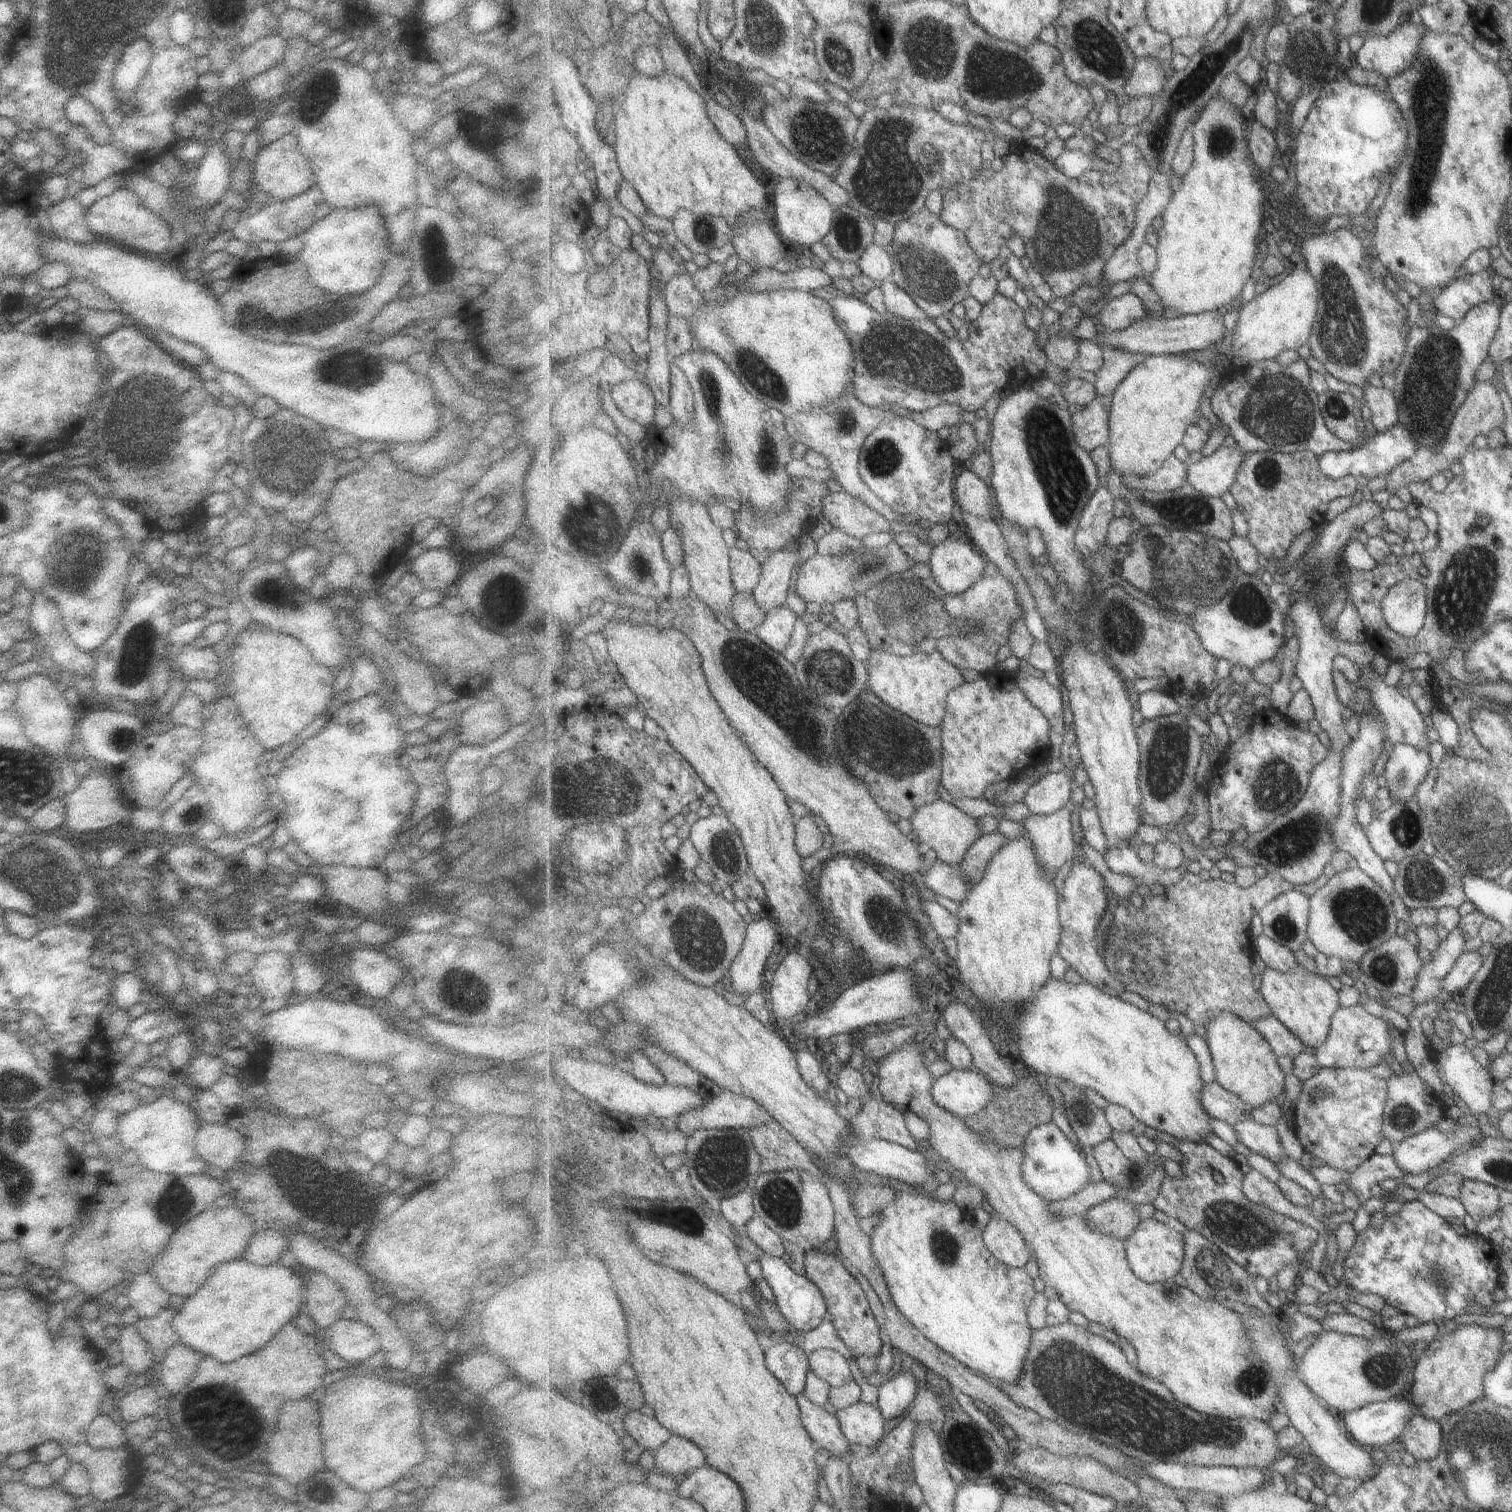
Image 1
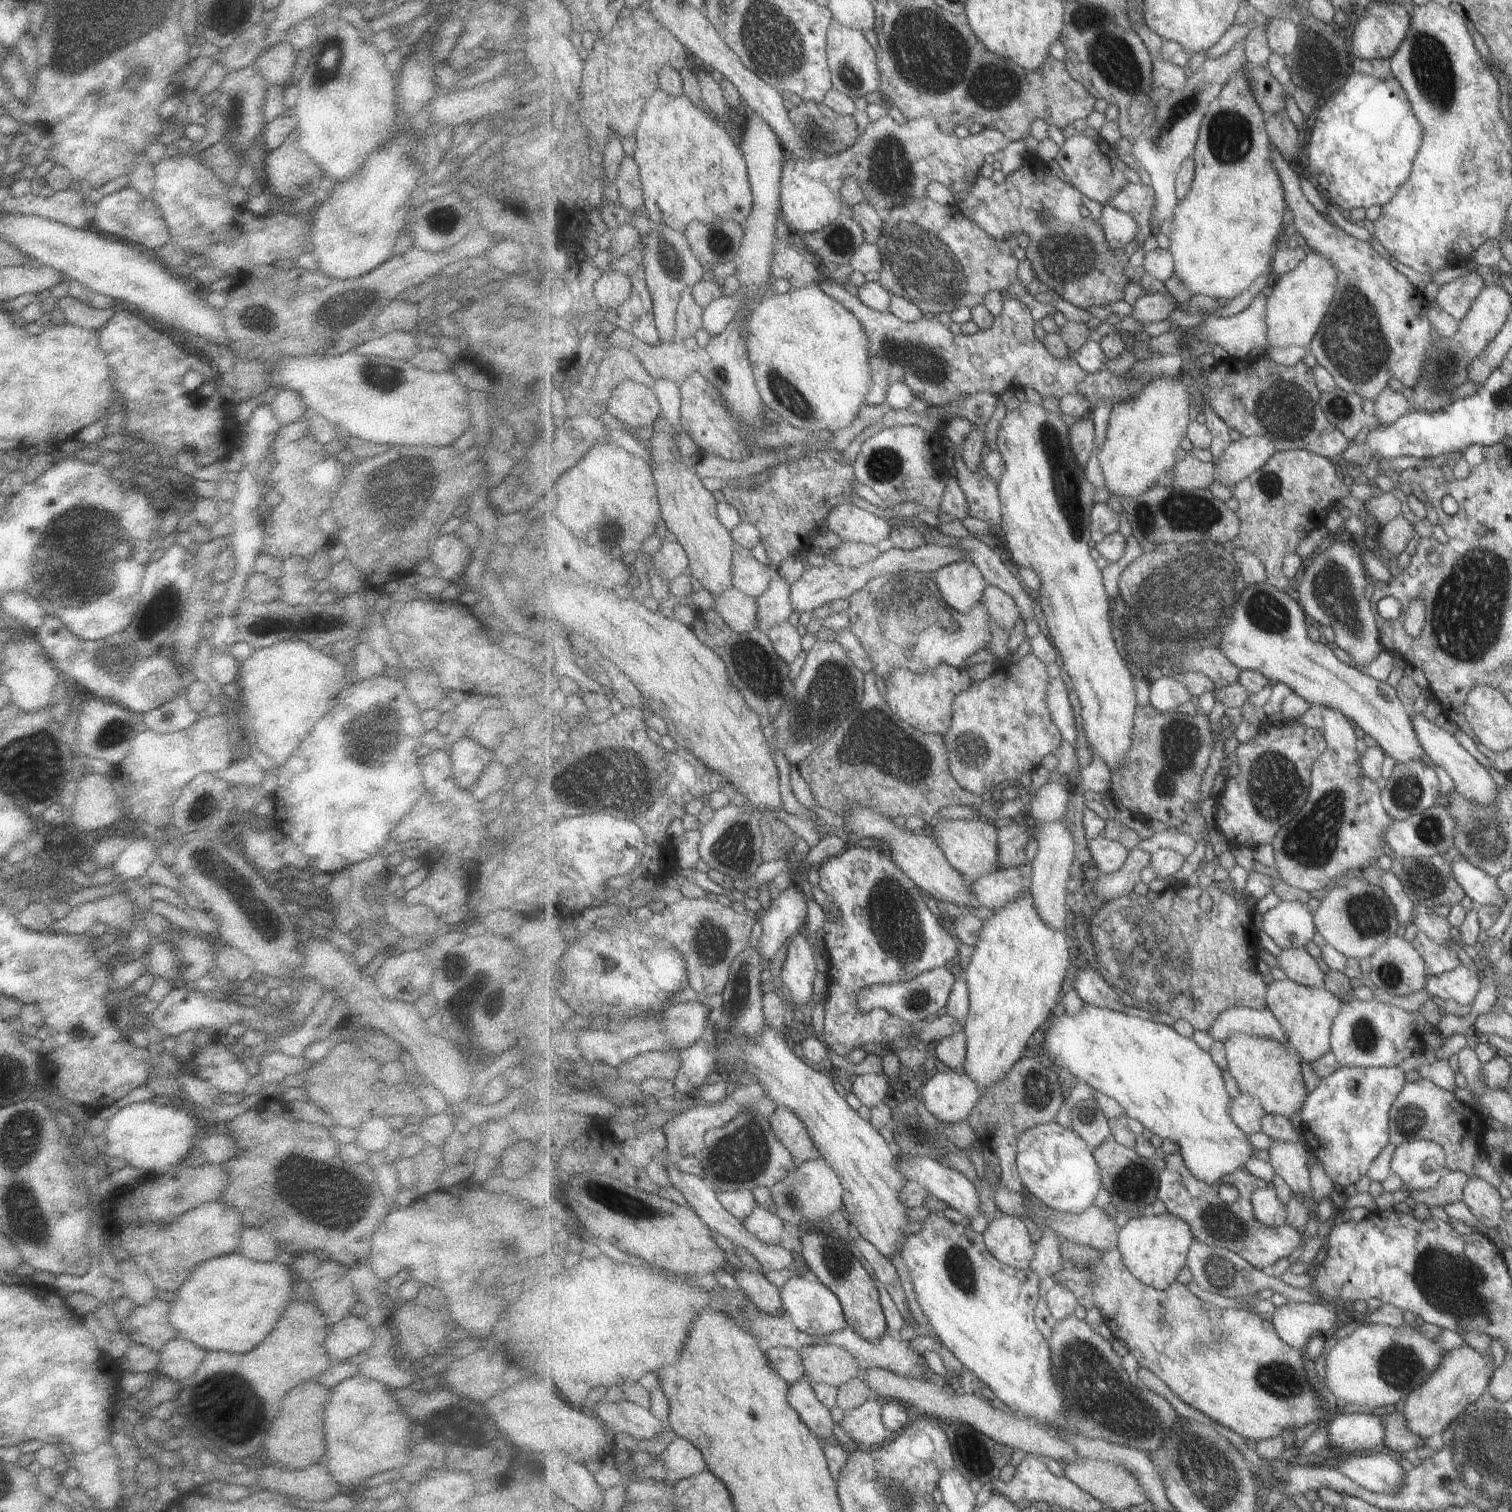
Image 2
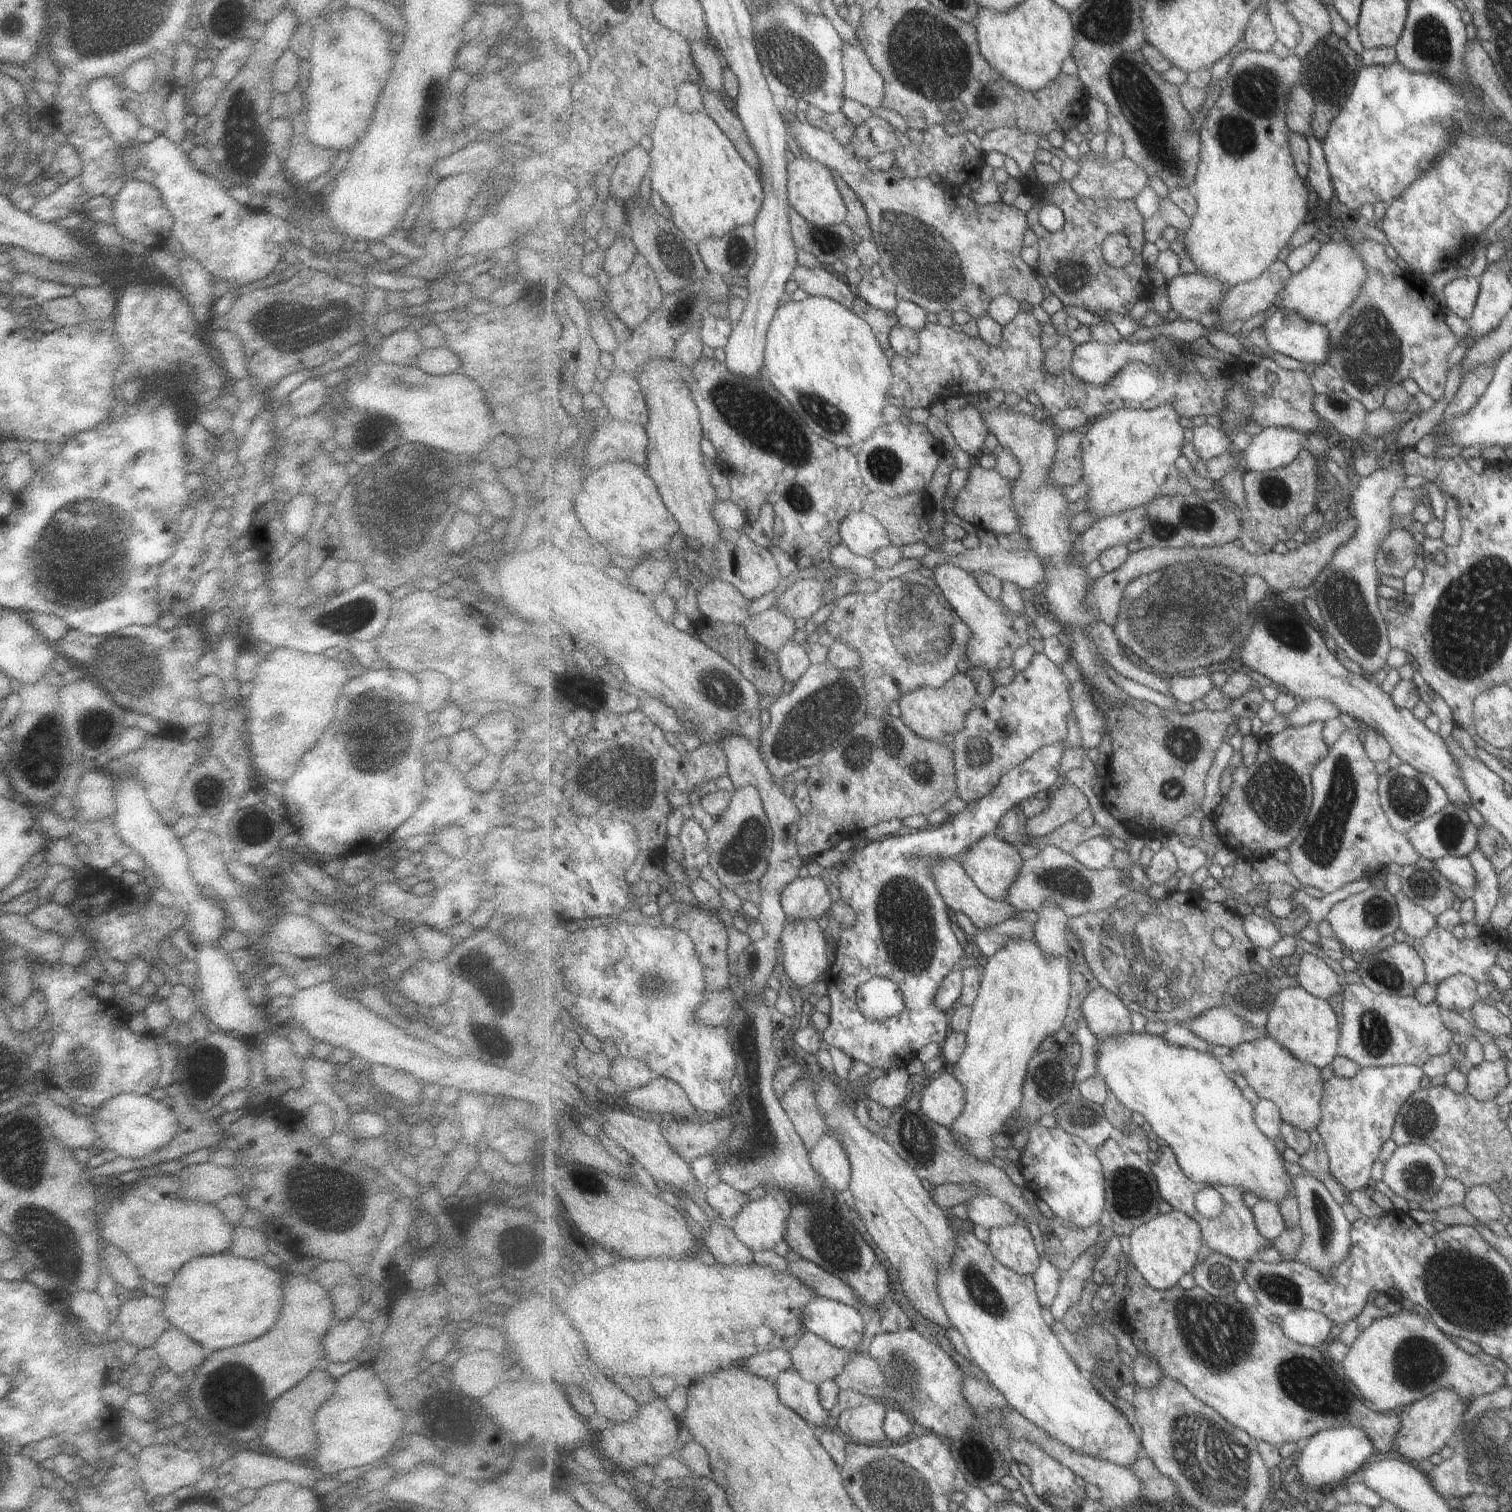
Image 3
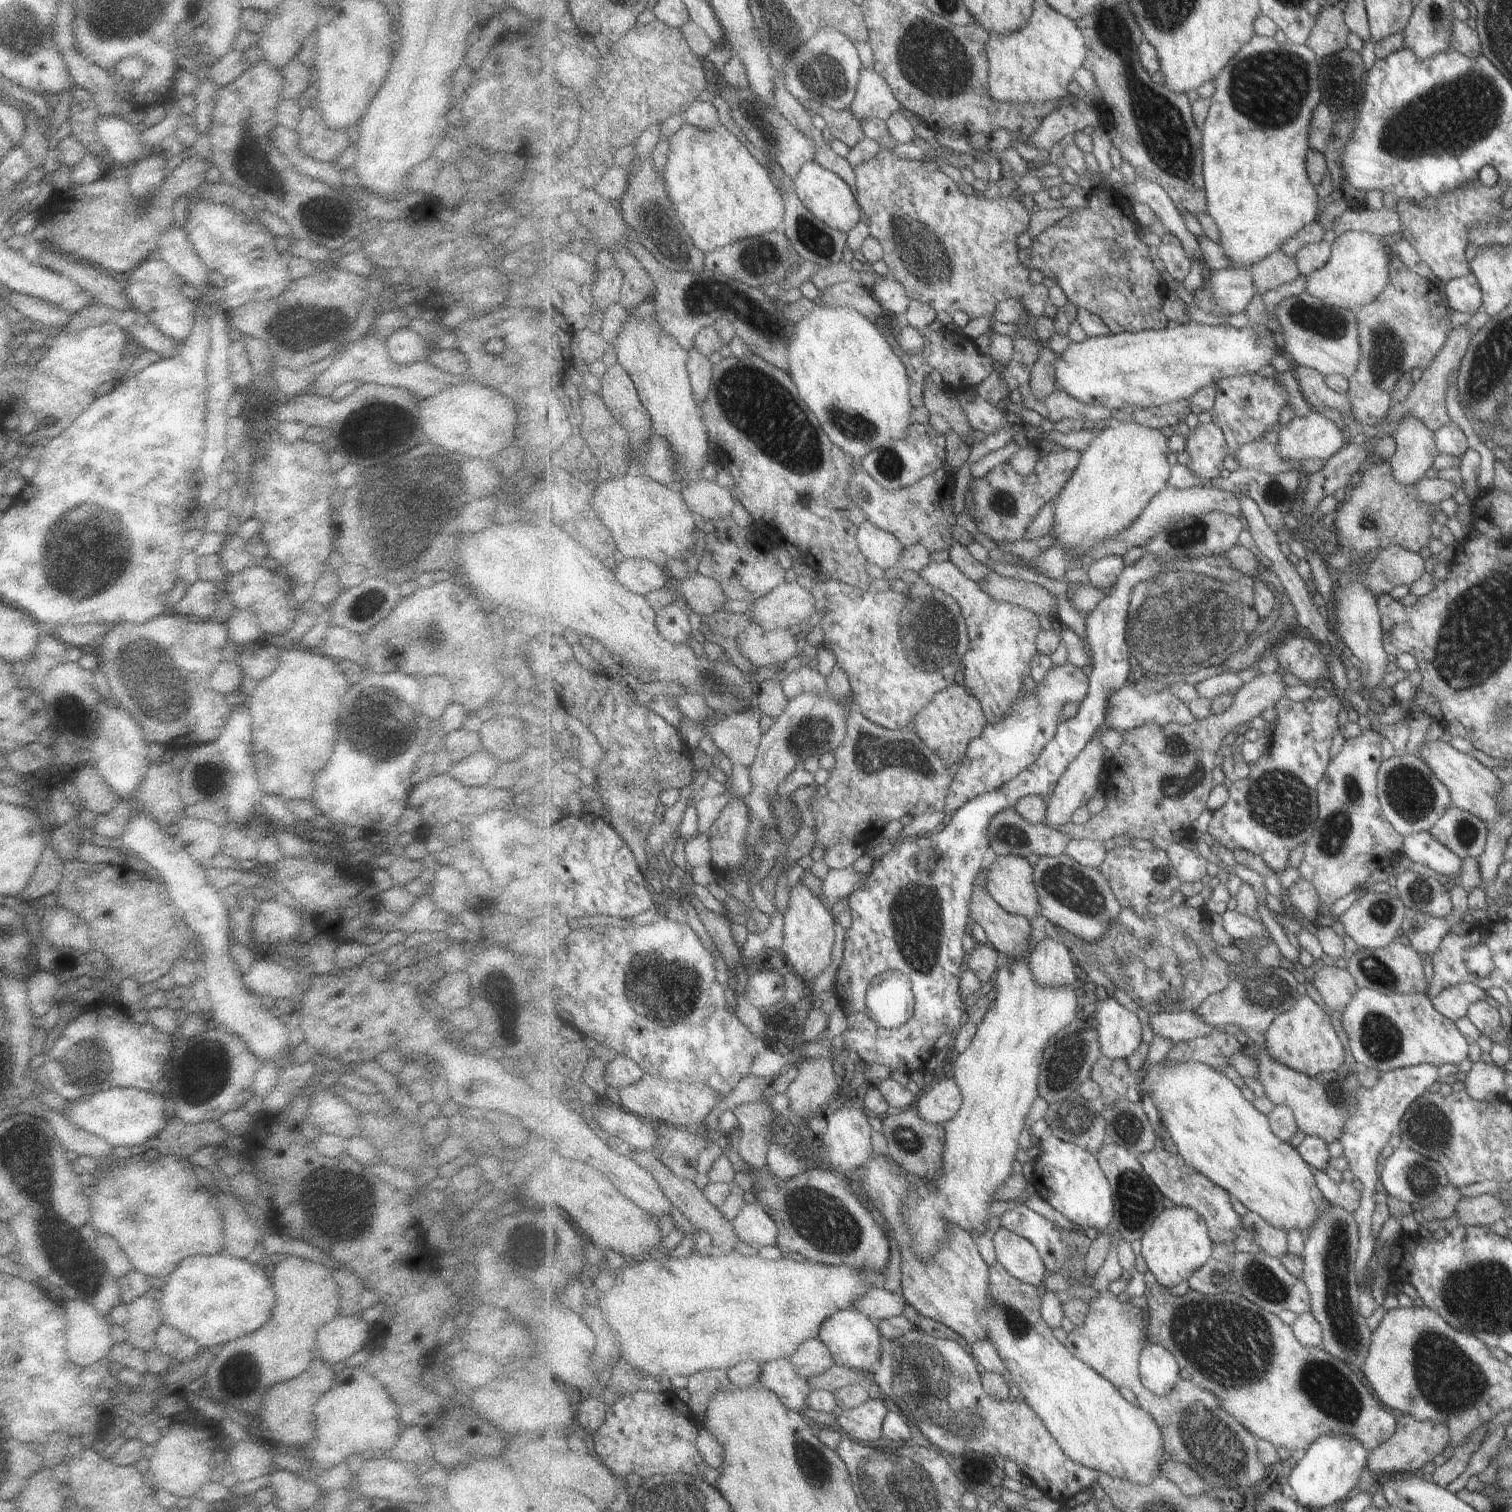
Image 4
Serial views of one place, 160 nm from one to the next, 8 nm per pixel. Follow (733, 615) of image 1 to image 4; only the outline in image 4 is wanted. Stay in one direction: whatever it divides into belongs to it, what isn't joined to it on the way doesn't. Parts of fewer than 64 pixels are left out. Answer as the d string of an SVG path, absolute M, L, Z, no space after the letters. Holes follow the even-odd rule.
M697 572L681 581L676 587L678 601L684 602L692 611L701 617L723 611L729 601L724 588L714 578Z

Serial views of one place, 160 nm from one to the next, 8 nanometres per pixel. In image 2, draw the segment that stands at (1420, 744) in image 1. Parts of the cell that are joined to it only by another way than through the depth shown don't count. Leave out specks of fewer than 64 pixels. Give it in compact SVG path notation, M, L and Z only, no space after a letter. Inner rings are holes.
M1409 711L1409 716L1413 720L1417 738L1423 746L1423 750L1427 752L1427 756L1433 760L1433 764L1445 770L1449 778L1453 781L1454 790L1461 794L1465 800L1477 802L1477 804L1493 804L1495 796L1497 796L1497 782L1498 776L1493 772L1483 768L1479 765L1455 740L1453 735L1445 732L1443 728L1439 728L1433 721L1427 720L1424 714L1413 714Z

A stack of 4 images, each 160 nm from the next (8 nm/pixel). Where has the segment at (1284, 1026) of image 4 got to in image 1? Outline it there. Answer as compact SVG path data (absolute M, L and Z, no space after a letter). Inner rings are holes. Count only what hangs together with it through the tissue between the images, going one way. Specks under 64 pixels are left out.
M1298 965L1291 973L1265 967L1261 972L1261 992L1271 1007L1271 1012L1293 1033L1307 1048L1316 1049L1325 1044L1332 1026L1333 1015L1340 1010L1340 994L1323 975L1313 974Z

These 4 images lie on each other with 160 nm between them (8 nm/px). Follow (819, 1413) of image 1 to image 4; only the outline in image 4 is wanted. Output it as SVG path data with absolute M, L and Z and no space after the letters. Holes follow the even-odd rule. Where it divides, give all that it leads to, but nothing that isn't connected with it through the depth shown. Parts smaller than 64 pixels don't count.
M788 1358L763 1362L758 1383L772 1390L787 1408L802 1412L812 1391L808 1379L795 1372Z

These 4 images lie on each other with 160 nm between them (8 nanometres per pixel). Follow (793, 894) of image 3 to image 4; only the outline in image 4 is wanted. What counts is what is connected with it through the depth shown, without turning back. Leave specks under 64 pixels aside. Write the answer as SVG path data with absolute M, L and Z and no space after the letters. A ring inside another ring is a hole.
M852 867L846 869L830 869L822 880L822 896L819 897L827 908L837 904L841 898L850 897L856 890L864 886L865 873L857 872Z

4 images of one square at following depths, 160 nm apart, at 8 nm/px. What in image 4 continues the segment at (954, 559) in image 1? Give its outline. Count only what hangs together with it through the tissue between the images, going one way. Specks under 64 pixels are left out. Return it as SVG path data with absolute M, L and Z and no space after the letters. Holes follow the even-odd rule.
M950 558L945 562L929 563L919 576L933 588L950 594L960 604L969 625L970 638L970 651L962 659L964 685L980 700L988 722L993 725L1001 723L1014 710L1024 688L1027 690L1023 676L1029 675L1031 656L1037 652L1035 638L1041 632L1040 614L1009 601L994 599Z

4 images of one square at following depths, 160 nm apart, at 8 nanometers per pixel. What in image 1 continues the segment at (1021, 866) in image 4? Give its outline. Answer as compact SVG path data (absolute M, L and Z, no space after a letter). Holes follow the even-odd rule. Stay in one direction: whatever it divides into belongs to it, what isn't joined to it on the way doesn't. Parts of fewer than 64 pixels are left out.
M942 799L920 807L915 815L909 818L914 837L925 848L931 848L941 862L950 865L960 865L964 862L969 848L983 835L979 832L979 819L967 816L949 802Z

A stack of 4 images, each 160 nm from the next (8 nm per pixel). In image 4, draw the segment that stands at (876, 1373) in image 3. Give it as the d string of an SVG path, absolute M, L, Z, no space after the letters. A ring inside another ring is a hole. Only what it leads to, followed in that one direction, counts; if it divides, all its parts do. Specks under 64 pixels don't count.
M838 1364L831 1365L822 1375L817 1375L808 1379L812 1391L821 1389L834 1393L840 1388L850 1384L873 1382L873 1373L863 1373Z

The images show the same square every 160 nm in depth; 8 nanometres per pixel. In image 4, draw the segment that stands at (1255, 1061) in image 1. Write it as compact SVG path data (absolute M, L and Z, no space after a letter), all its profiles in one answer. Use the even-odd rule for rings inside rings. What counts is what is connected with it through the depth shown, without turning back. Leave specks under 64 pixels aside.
M1233 1028L1233 1034L1237 1034L1238 1039L1244 1044L1241 1052L1245 1055L1257 1054L1257 1065L1259 1071L1259 1082L1264 1087L1266 1096L1269 1097L1276 1105L1285 1105L1294 1112L1297 1124L1300 1130L1307 1135L1315 1135L1329 1142L1340 1140L1344 1136L1346 1130L1347 1114L1343 1112L1343 1108L1339 1108L1337 1104L1331 1102L1331 1086L1333 1082L1339 1080L1337 1071L1329 1071L1317 1076L1309 1076L1308 1074L1299 1072L1290 1066L1285 1066L1280 1062L1273 1060L1268 1053L1266 1044L1263 1049L1259 1048L1247 1040L1247 1036L1243 1034L1241 1028Z

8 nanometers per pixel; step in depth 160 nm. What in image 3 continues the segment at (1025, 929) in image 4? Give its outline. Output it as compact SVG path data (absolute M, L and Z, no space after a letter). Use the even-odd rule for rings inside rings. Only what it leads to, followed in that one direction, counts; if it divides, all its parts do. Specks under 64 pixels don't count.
M940 859L932 865L932 877L936 882L936 888L940 890L941 896L946 900L950 908L963 912L979 929L990 929L1006 920L1013 919L1015 912L1019 911L1007 900L995 900L987 896L969 876L961 860Z

